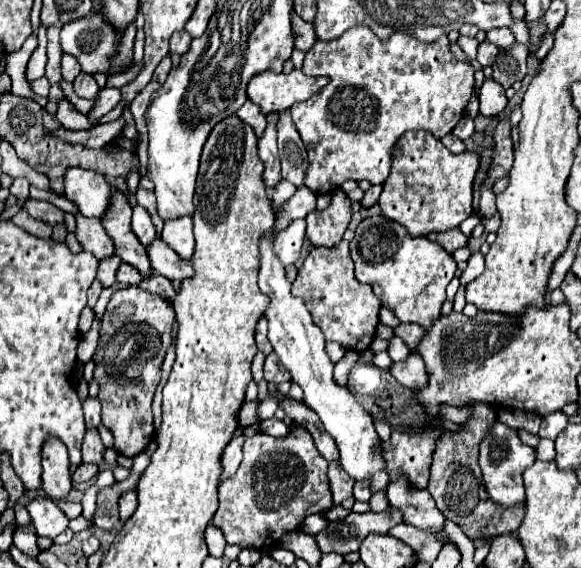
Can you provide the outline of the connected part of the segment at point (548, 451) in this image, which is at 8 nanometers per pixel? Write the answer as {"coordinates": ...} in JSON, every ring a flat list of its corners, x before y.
{"coordinates":[[542,439,538,443,538,459,540,461,552,461,554,459,554,441,552,439]]}

